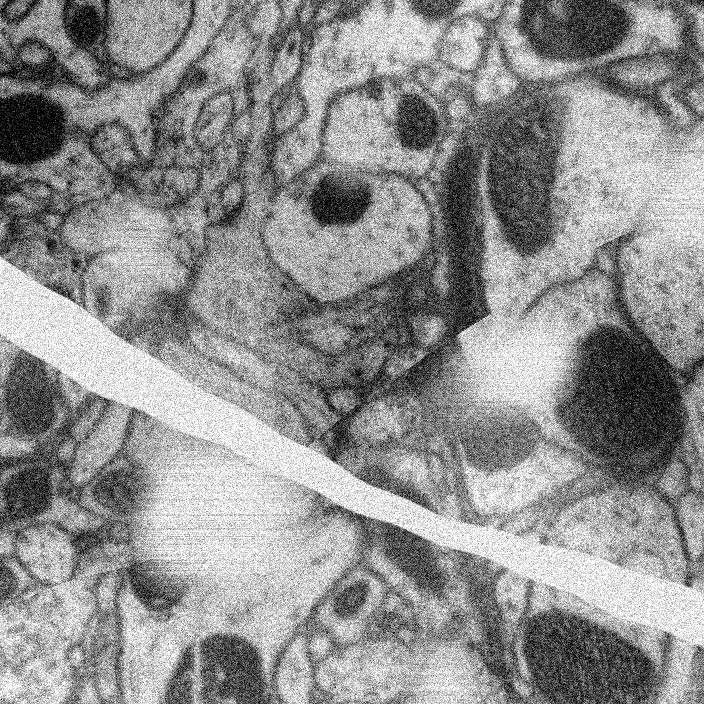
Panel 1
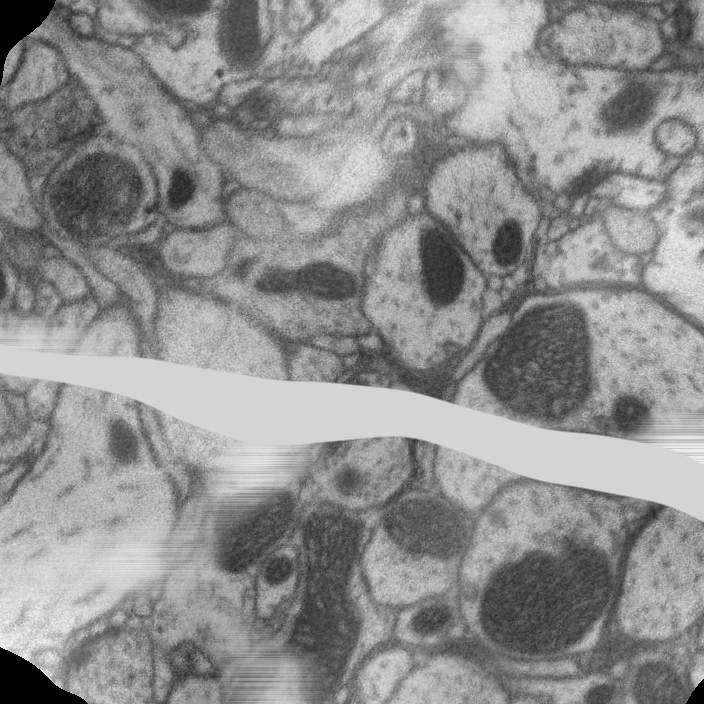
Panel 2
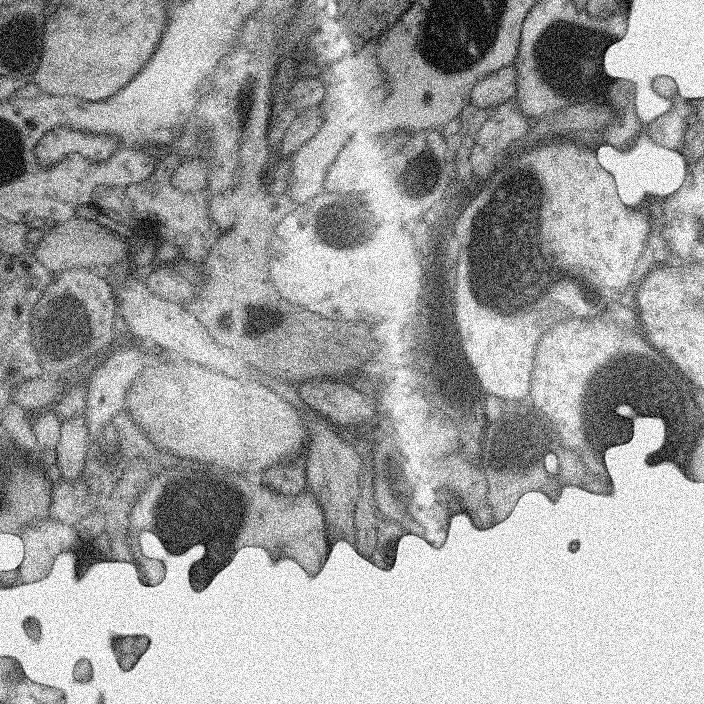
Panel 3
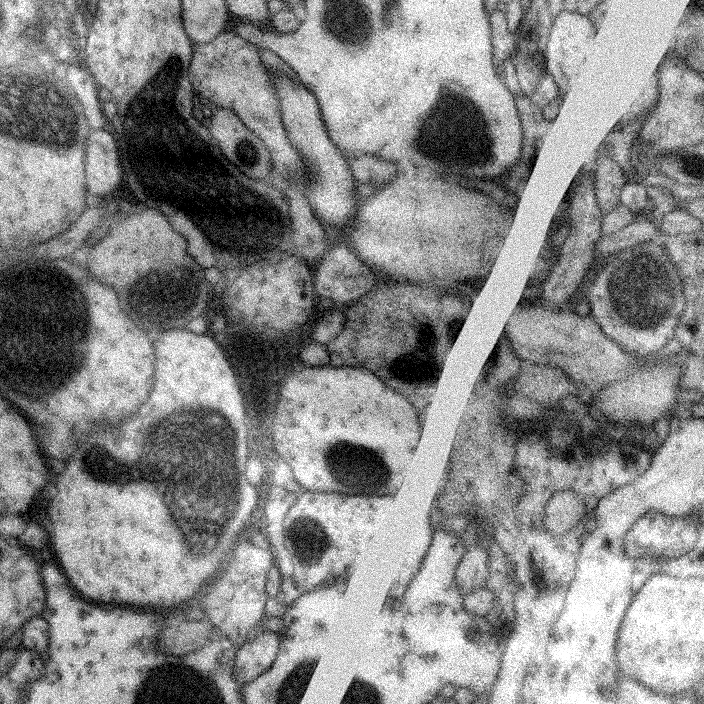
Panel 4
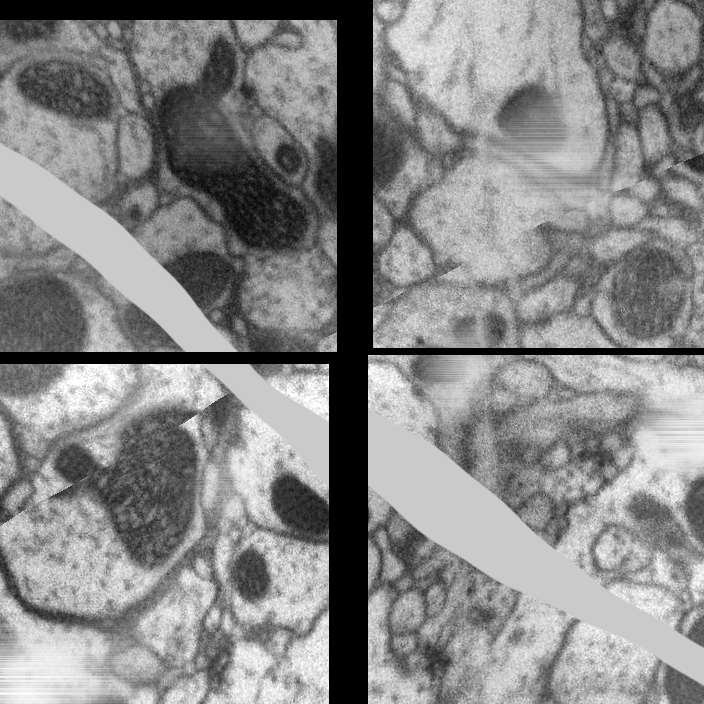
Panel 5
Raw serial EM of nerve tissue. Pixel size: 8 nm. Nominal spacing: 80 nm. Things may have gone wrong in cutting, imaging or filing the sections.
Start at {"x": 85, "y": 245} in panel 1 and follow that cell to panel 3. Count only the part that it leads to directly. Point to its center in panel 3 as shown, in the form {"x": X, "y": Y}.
{"x": 77, "y": 243}

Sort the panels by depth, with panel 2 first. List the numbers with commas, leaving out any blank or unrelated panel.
2, 5, 4, 3, 1

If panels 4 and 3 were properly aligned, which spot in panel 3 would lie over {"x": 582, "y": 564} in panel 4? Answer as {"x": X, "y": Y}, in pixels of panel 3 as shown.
{"x": 189, "y": 120}

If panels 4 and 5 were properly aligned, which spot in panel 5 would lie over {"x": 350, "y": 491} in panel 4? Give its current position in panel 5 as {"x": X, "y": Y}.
{"x": 298, "y": 537}

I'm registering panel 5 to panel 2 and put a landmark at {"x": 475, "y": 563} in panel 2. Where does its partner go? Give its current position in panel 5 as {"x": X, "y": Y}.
{"x": 102, "y": 318}

